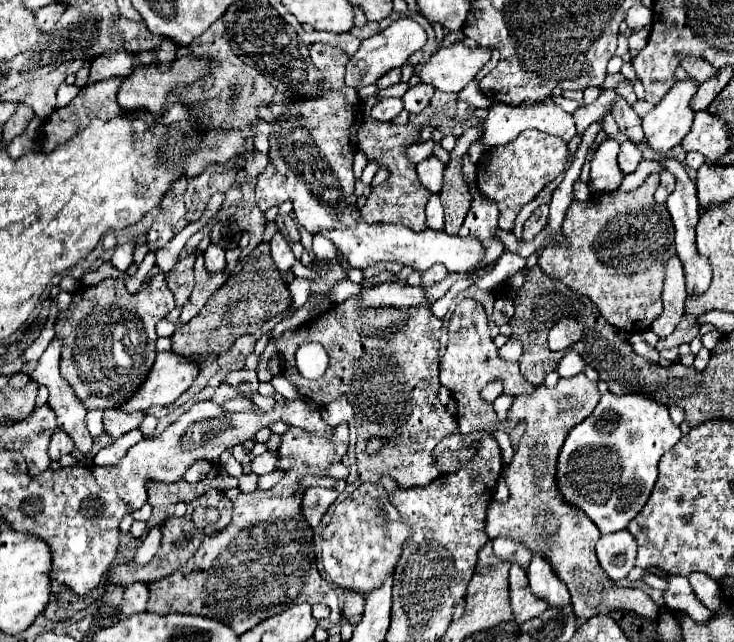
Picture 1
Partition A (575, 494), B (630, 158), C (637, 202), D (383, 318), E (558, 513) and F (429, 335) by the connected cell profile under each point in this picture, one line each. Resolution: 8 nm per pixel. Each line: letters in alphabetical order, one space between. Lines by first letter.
A
B
C
D F
E

